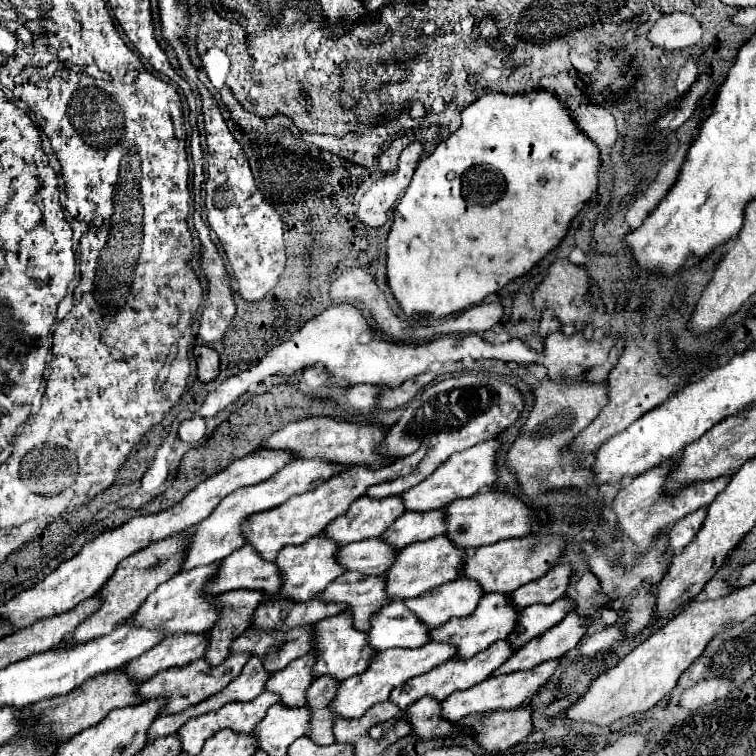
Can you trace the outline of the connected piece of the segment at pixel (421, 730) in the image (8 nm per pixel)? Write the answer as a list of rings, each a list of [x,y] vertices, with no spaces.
[[[423,697],[407,707],[407,717],[411,717],[411,735],[419,739],[443,739],[455,731],[455,725],[439,717],[441,705],[431,697]]]

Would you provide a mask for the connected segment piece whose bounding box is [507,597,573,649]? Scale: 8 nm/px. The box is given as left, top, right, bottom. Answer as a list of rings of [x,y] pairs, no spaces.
[[[567,597],[557,599],[551,605],[529,605],[527,609],[521,609],[517,617],[517,625],[507,637],[509,645],[513,645],[513,649],[519,649],[529,639],[557,625],[571,609],[573,609],[573,601]]]

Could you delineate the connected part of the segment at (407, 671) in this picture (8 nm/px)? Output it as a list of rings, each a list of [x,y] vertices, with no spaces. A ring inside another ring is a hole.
[[[429,643],[427,647],[417,647],[417,649],[387,649],[383,653],[377,653],[371,659],[367,671],[363,671],[359,675],[351,675],[349,679],[339,683],[337,693],[335,693],[329,709],[343,719],[357,719],[369,707],[373,707],[375,703],[387,701],[391,689],[403,685],[405,681],[409,681],[417,675],[423,675],[423,673],[431,671],[433,667],[451,659],[453,655],[455,655],[455,647],[453,645],[443,645],[443,643]]]

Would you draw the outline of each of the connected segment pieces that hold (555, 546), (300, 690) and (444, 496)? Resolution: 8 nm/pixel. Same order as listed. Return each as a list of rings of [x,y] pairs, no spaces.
[[[521,537],[521,539],[505,539],[481,549],[473,549],[465,555],[461,577],[473,579],[481,585],[485,593],[511,593],[517,587],[543,577],[553,563],[559,559],[565,541],[559,537]]]
[[[307,653],[299,657],[299,661],[291,661],[287,669],[281,669],[279,673],[273,673],[265,685],[265,691],[271,691],[281,697],[279,703],[287,707],[303,707],[305,705],[305,689],[313,681],[311,665],[313,665],[313,655]]]
[[[483,441],[463,453],[455,453],[451,459],[447,459],[443,465],[439,465],[439,469],[435,469],[435,473],[431,473],[431,477],[427,477],[425,481],[421,481],[417,487],[407,489],[407,493],[401,493],[401,501],[405,505],[407,511],[415,511],[415,513],[425,513],[425,511],[433,511],[433,509],[443,509],[445,505],[449,505],[451,501],[459,499],[459,497],[471,497],[475,493],[479,493],[481,489],[491,489],[493,481],[495,481],[495,451],[497,451],[497,441]]]

